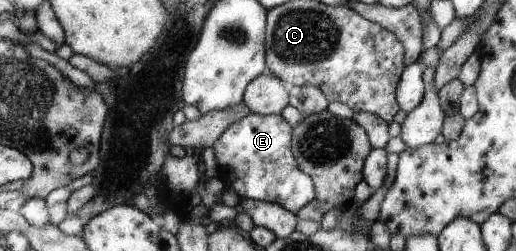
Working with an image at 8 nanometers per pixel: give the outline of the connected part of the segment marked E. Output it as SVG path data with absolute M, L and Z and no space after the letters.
M252 112L227 127L212 147L218 165L217 177L224 183L224 189L232 187L232 191L239 197L239 203L242 200L277 203L297 215L296 212L317 197L317 190L313 178L306 175L297 163L292 139L293 127L280 114L263 116Z

